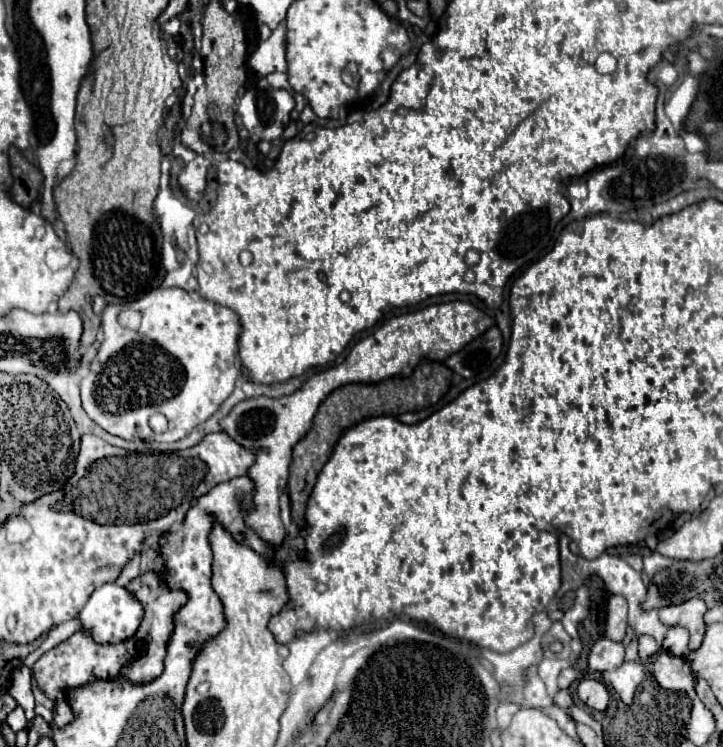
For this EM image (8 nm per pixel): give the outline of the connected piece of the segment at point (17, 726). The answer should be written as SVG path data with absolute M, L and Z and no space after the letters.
M18 705L8 717L6 717L6 723L14 729L14 731L22 731L26 727L26 717L24 717L24 709Z

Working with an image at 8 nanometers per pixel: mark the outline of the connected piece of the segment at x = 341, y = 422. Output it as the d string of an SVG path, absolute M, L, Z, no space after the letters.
M424 361L414 369L414 373L410 377L392 377L392 379L386 379L386 381L374 383L374 385L344 385L344 387L332 391L330 397L320 405L320 409L314 417L312 429L294 447L294 455L292 455L288 495L292 501L292 519L298 525L298 529L306 527L304 511L306 511L308 497L316 485L316 477L318 477L320 469L330 459L334 445L338 443L342 433L346 429L358 425L360 421L364 421L366 417L382 417L382 415L398 417L408 411L420 411L424 407L436 405L440 401L440 397L448 391L450 377L452 377L452 371L448 371L448 367L444 367L444 363Z

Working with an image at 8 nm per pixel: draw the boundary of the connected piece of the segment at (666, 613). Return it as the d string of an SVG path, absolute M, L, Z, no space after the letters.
M690 599L682 605L672 605L672 607L660 609L660 621L666 627L680 625L680 627L688 629L688 633L690 633L688 649L696 651L704 639L704 633L706 633L706 625L702 619L704 613L706 613L704 601L702 599Z

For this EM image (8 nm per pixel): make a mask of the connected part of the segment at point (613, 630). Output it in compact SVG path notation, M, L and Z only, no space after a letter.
M618 595L610 597L604 635L616 643L624 641L624 635L626 635L626 599L624 597L618 597Z

